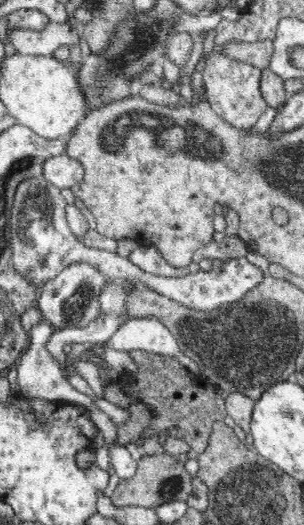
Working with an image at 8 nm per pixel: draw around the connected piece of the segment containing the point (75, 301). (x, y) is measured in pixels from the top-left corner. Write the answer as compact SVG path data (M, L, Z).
M89 262L73 263L73 265L65 267L53 281L47 280L42 285L35 301L36 307L54 330L64 327L85 327L100 313L99 295L101 295L103 287L111 282L107 279L111 278Z

